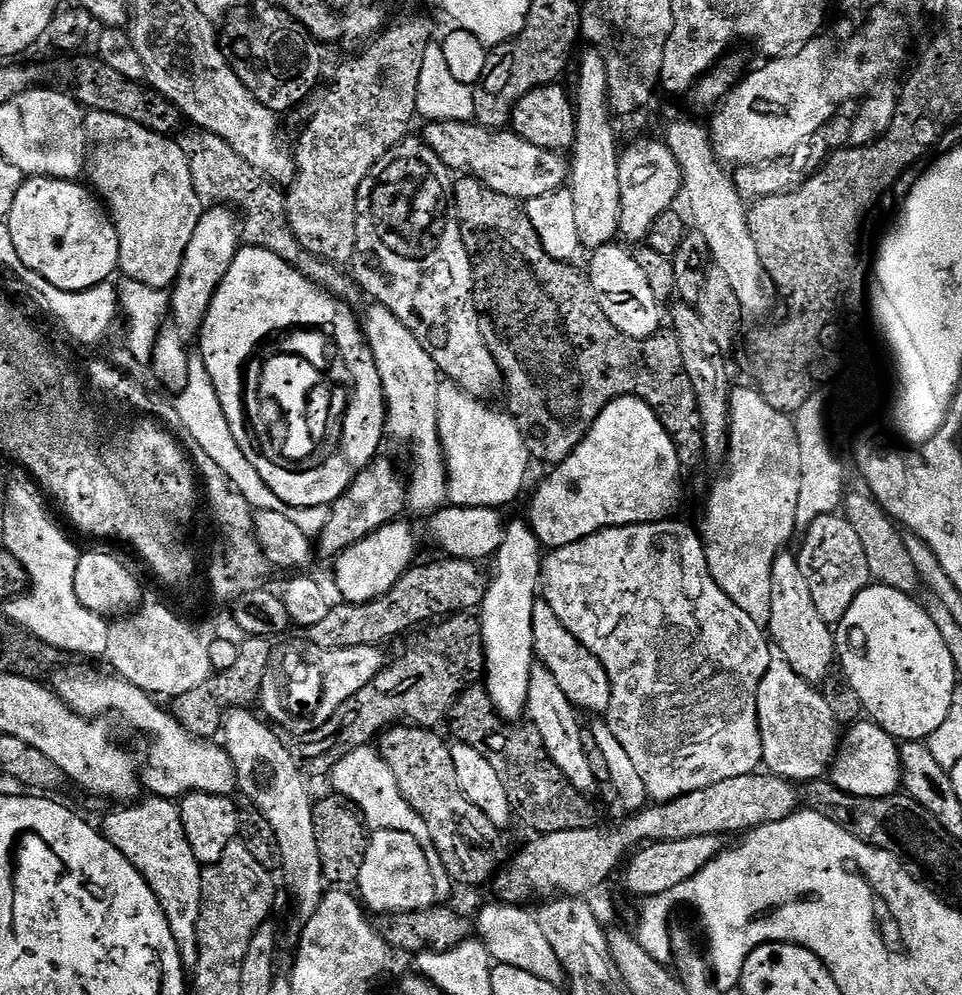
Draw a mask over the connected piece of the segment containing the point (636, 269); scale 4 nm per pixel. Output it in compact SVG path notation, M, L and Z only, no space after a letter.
M613 242L595 249L591 253L592 261L586 267L586 275L598 298L598 306L602 306L602 314L606 314L606 318L610 318L612 325L622 334L635 340L645 340L661 331L662 301L650 290L649 279L636 263L633 253L618 245Z

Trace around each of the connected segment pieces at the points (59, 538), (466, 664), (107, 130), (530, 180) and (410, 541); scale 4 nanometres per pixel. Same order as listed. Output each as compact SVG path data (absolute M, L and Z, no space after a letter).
M27 474L10 481L4 492L3 547L26 566L30 587L23 596L5 603L8 605L3 615L13 624L20 625L29 636L37 636L42 642L60 649L61 653L77 652L80 656L104 658L109 621L78 602L74 586L78 582L81 553L76 552L67 534L52 521L43 499L36 481Z
M458 612L433 623L428 630L428 636L410 641L404 648L404 656L377 671L369 685L363 686L315 729L313 740L300 740L291 745L292 756L300 761L305 773L327 777L350 750L371 745L389 728L405 724L435 729L440 726L436 724L449 719L457 698L485 679L479 615Z
M89 111L84 117L84 138L86 141L86 176L97 196L106 205L108 215L111 216L114 226L118 230L118 250L120 251L119 271L125 277L134 282L142 282L142 286L171 289L176 283L182 258L186 254L186 246L190 246L190 238L194 238L194 230L198 230L198 222L203 218L206 206L198 198L194 190L194 178L190 174L190 162L186 162L186 154L182 154L182 146L172 136L163 136L154 130L146 130L146 126L138 126L138 122L130 122L130 118L118 118L118 114L106 114L105 112Z
M433 120L423 125L422 139L442 158L449 172L460 176L473 176L490 190L506 194L510 198L527 202L542 198L554 190L565 187L570 180L570 164L559 152L542 150L534 142L517 136L511 130L484 128L475 122L438 122Z
M393 522L383 525L373 530L368 536L362 538L358 543L350 546L345 552L342 552L334 560L336 565L336 588L340 591L339 599L350 604L365 604L371 600L377 600L382 594L402 578L402 574L413 567L416 556L416 536L412 533L412 528L408 524Z

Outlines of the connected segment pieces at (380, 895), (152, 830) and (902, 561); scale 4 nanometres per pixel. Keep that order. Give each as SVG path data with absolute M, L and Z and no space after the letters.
M402 830L373 831L369 835L366 858L362 862L362 874L358 881L359 888L359 899L373 913L417 912L437 903L436 883L434 874L430 874L430 862L426 862L422 846L418 846L418 842L414 842L414 838Z
M144 798L131 806L120 806L104 820L102 834L115 846L144 881L154 890L162 910L166 914L166 922L170 922L170 934L174 934L174 942L178 942L178 954L182 958L185 969L195 969L198 962L198 914L202 906L202 866L198 858L194 858L194 850L190 850L190 842L186 842L186 830L182 826L179 803L159 798Z
M849 491L843 499L842 512L843 515L848 517L850 526L854 526L854 531L858 533L858 539L862 541L862 550L866 550L866 562L870 562L870 574L872 575L873 581L890 586L899 592L915 593L915 588L919 589L921 587L918 570L914 570L914 562L910 559L910 553L906 551L904 532L901 531L891 516L887 516L884 513L884 507L867 491Z

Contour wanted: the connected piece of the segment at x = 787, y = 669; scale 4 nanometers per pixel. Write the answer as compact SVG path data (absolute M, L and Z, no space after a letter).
M773 658L758 688L758 726L763 767L773 776L793 782L821 779L838 751L838 723L819 687L805 682L783 658Z

